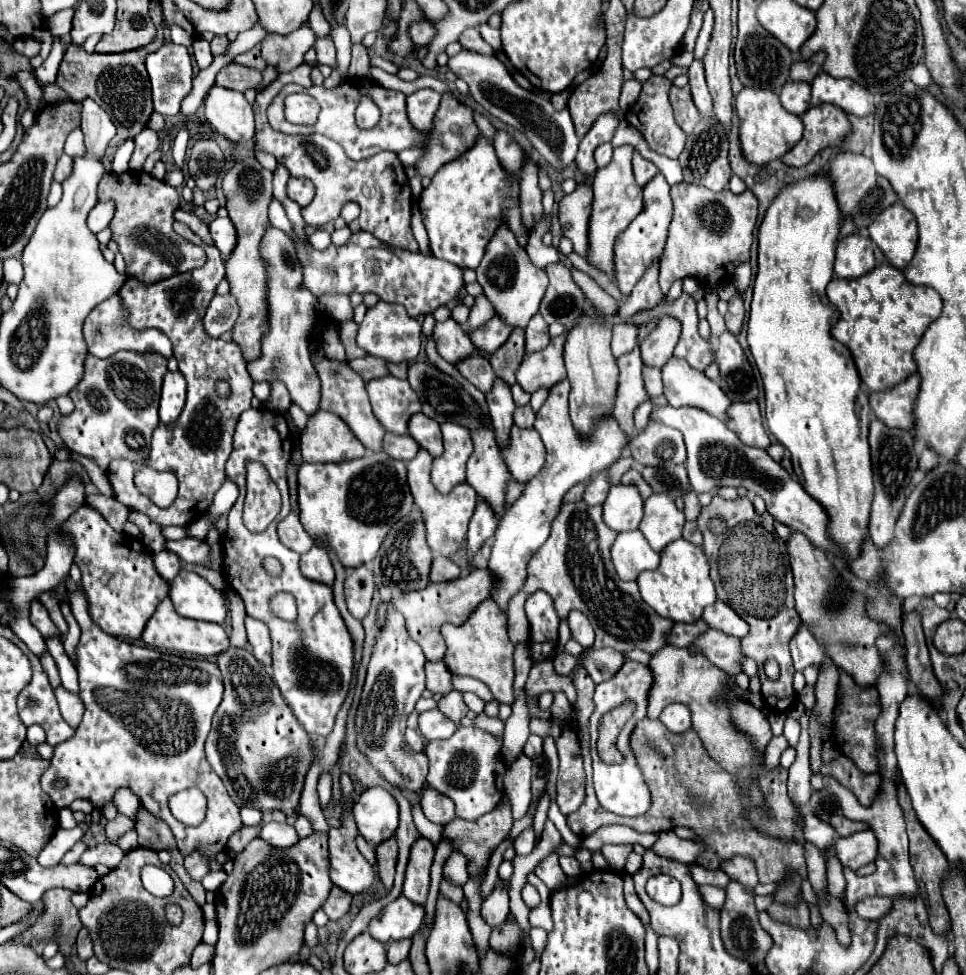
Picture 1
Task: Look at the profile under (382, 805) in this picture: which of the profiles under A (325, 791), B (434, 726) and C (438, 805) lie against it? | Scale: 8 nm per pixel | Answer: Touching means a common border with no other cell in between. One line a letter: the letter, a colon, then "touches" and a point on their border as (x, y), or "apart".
A: apart
B: apart
C: apart

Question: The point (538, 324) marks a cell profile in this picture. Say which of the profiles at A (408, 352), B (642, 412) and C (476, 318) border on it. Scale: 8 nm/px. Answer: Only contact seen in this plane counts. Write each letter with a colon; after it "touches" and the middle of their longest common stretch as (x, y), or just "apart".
A: apart
B: apart
C: apart

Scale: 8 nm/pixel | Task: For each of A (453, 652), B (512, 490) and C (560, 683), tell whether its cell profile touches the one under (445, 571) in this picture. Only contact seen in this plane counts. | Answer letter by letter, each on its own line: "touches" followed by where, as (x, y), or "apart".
A: apart
B: apart
C: apart

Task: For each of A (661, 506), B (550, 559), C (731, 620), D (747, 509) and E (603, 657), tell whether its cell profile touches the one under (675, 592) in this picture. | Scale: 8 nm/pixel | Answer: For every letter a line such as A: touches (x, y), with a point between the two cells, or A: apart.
A: touches (669, 543)
B: touches (649, 605)
C: touches (706, 606)
D: touches (709, 573)
E: apart

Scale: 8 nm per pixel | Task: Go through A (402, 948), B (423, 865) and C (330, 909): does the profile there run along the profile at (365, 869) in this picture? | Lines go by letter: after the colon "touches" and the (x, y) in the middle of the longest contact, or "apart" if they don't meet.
A: apart
B: apart
C: touches (344, 890)

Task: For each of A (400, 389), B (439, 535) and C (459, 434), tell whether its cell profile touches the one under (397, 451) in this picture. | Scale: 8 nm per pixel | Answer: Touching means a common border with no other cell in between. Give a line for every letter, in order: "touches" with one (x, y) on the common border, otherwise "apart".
A: touches (395, 433)
B: touches (414, 456)
C: apart

